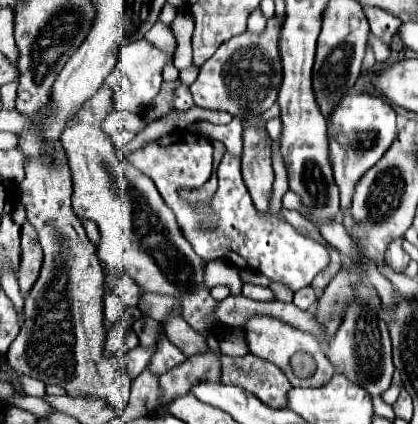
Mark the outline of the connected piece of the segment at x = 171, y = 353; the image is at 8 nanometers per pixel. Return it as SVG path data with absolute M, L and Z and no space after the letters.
M160 331L160 337L158 337L158 351L154 353L154 357L152 357L148 369L154 371L154 373L158 373L158 375L162 375L162 373L166 373L168 369L180 365L184 359L186 359L186 355L166 339L164 331Z

